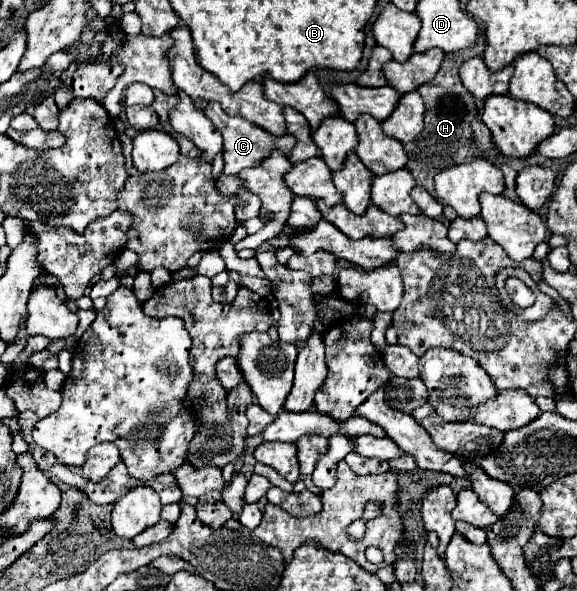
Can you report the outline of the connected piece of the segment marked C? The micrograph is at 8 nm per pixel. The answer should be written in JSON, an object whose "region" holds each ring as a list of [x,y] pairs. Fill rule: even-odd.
{"region":[[[207,103],[207,107],[201,109],[215,125],[215,129],[223,135],[223,159],[225,159],[225,175],[237,175],[241,169],[245,167],[255,167],[259,165],[259,161],[263,157],[269,155],[271,149],[281,149],[285,155],[289,155],[291,147],[295,145],[295,137],[293,135],[283,135],[283,137],[275,137],[267,131],[263,131],[261,127],[255,127],[253,123],[241,119],[241,117],[227,117],[227,113],[221,109],[219,103]]]}

